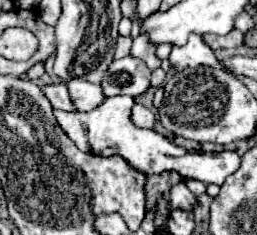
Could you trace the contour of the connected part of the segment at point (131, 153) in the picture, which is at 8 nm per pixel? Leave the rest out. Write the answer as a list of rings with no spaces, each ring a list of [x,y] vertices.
[[[114,96],[106,98],[98,108],[92,112],[64,112],[54,110],[54,116],[60,124],[60,128],[66,132],[66,136],[84,152],[98,154],[98,156],[122,156],[132,168],[138,172],[150,176],[150,174],[162,174],[164,170],[178,172],[184,180],[200,180],[204,184],[218,184],[234,174],[238,170],[240,158],[234,152],[188,152],[174,142],[170,142],[166,136],[158,134],[156,130],[138,128],[130,120],[130,108],[134,106],[134,100],[130,96]]]

